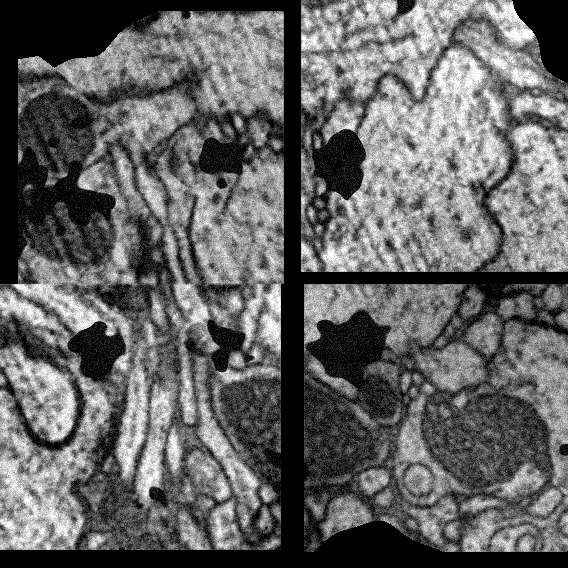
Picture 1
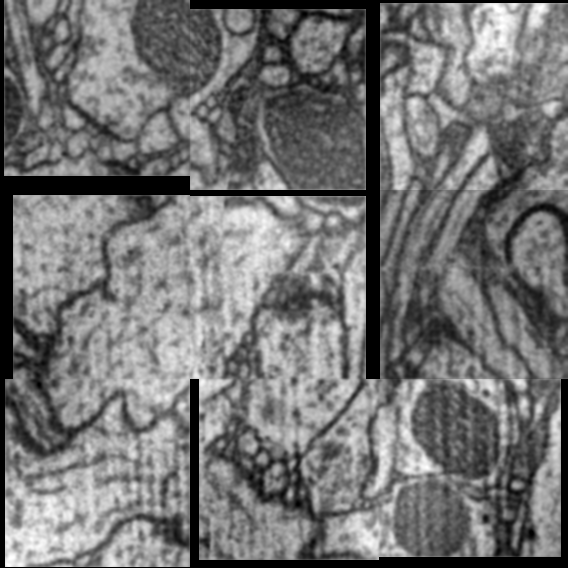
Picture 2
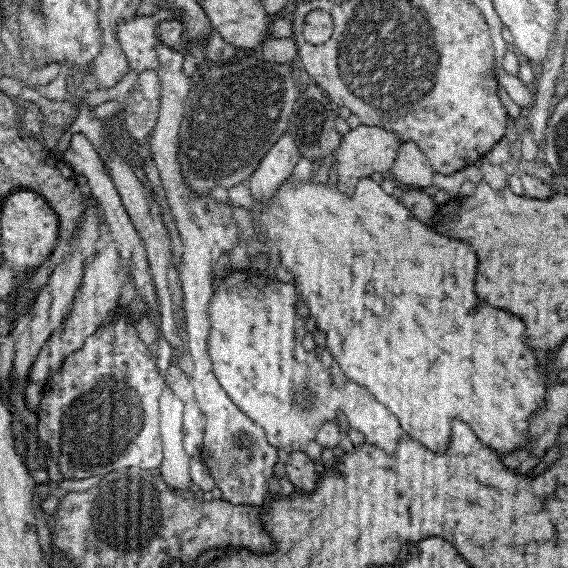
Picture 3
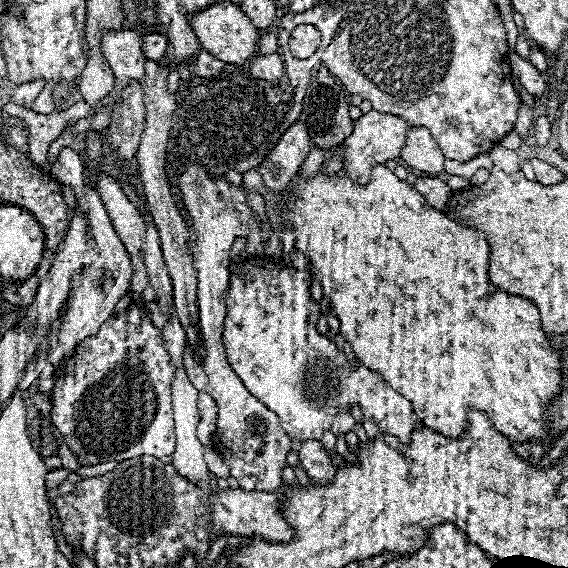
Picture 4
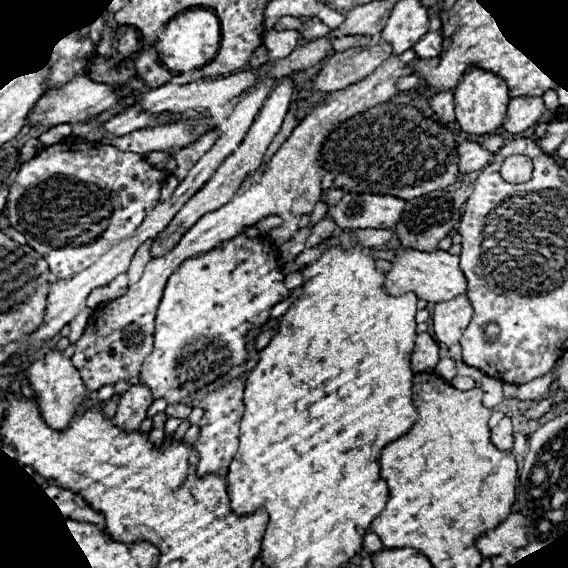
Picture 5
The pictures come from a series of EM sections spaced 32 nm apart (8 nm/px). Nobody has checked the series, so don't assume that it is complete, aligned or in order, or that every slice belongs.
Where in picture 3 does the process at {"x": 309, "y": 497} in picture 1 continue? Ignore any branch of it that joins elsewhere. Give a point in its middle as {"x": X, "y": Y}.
{"x": 217, "y": 50}

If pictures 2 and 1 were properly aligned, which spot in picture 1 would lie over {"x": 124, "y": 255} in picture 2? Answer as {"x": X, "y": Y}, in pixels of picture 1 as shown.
{"x": 479, "y": 230}

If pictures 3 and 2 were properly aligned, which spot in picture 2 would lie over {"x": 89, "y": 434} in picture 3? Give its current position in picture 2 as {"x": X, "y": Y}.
{"x": 468, "y": 442}

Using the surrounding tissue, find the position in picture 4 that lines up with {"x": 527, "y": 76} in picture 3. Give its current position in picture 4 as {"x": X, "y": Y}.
{"x": 541, "y": 62}

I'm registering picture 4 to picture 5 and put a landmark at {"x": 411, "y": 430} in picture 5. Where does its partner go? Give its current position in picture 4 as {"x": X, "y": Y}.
{"x": 490, "y": 246}

